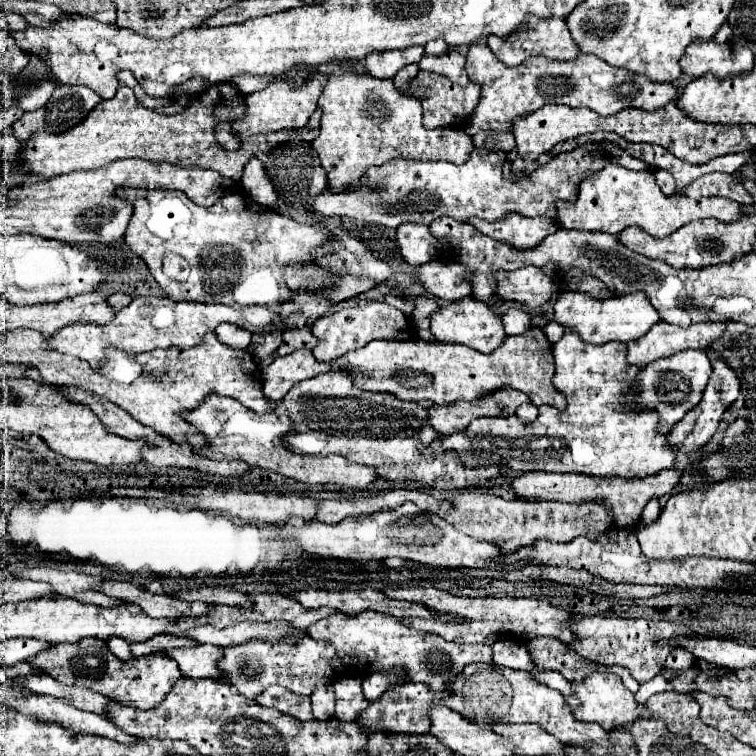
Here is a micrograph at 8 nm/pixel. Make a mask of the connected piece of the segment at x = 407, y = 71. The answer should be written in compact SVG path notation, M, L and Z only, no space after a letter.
M412 64L412 66L404 66L404 68L398 70L396 76L392 78L392 80L394 80L394 86L396 86L402 94L404 94L404 92L408 94L408 92L410 92L410 84L412 84L414 78L418 76L418 70L420 70L420 68L418 68L416 64Z

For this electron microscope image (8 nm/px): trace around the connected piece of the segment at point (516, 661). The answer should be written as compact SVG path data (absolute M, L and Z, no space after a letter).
M498 640L498 642L492 646L492 662L498 664L498 666L532 672L532 662L530 662L528 650L526 650L526 646L520 644L520 642Z

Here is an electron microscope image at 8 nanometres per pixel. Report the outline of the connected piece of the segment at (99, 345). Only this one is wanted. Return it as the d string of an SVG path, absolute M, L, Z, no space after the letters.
M134 298L130 306L122 308L114 320L106 326L96 326L96 324L82 324L82 326L68 326L62 332L56 332L54 336L48 338L46 348L48 350L58 350L70 356L76 356L80 360L86 360L94 370L102 368L106 362L106 348L114 346L120 348L128 354L142 354L150 352L154 348L192 348L200 344L206 332L212 332L218 324L228 322L236 324L252 334L266 334L276 330L282 322L276 312L270 312L266 306L248 306L242 310L234 310L230 306L222 304L196 304L196 302L174 302L170 298Z

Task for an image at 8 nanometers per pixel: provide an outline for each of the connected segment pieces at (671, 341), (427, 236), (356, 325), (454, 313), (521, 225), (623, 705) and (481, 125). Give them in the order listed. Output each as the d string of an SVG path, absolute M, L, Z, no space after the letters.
M660 320L642 338L628 342L628 362L636 364L638 368L646 368L646 364L654 360L668 358L688 348L702 350L708 340L720 336L720 328L724 328L724 324L718 322L698 323L688 328L680 328Z
M400 224L396 230L396 240L404 262L410 266L422 266L440 258L442 244L424 224Z
M360 302L356 308L344 308L332 316L318 318L310 332L316 336L318 344L312 350L318 362L330 362L344 356L350 350L358 350L372 340L410 340L416 336L416 326L396 308L386 308L384 302Z
M466 296L462 300L456 300L448 306L438 308L430 316L430 332L432 332L432 338L436 342L464 344L464 346L470 346L482 354L490 354L492 350L496 350L506 338L502 318L496 316L484 302L478 302L472 296Z
M508 214L496 222L484 222L480 218L470 218L468 222L478 222L478 230L482 234L500 242L508 242L520 250L538 246L548 234L554 234L558 230L558 222L548 216L526 218L518 214Z
M596 672L592 676L588 676L582 684L572 682L572 690L576 692L576 696L580 698L580 708L574 708L574 716L580 722L596 722L600 724L604 730L612 730L616 726L628 726L634 720L640 718L644 706L640 706L634 698L634 694L624 688L620 676L612 674L612 672Z
M478 42L470 46L470 52L466 56L466 72L472 82L478 82L482 86L478 106L464 128L468 136L478 134L480 130L512 132L514 120L528 116L544 104L566 104L572 108L584 106L600 116L610 116L624 108L640 108L652 112L678 98L678 90L670 82L658 84L646 76L636 76L636 72L628 72L626 68L612 68L592 54L580 54L568 62L532 56L520 66L510 68L494 56L488 44Z

